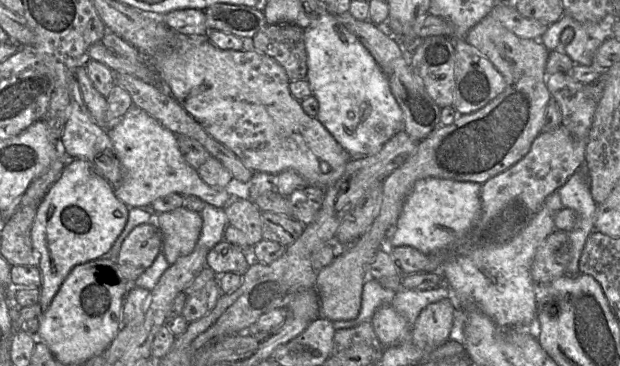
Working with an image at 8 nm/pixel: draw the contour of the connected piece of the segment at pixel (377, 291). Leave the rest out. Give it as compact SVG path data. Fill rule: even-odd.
M367 279L363 286L361 308L358 316L351 320L332 321L336 330L355 327L362 322L371 322L378 308L391 304L396 291L386 288L377 280Z

